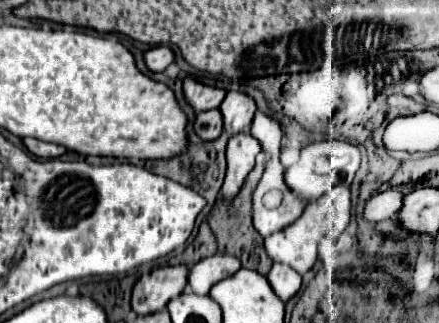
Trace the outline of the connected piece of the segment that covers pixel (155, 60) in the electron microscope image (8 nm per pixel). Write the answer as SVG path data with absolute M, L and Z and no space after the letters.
M165 45L153 47L145 53L145 63L151 71L165 71L173 61L175 61L175 53Z

